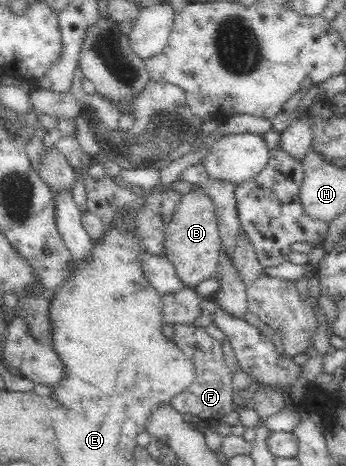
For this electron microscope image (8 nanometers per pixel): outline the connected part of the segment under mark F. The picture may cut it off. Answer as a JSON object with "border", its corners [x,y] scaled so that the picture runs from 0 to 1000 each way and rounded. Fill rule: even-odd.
{"border":[[[494,695],[500,704],[500,732],[506,745],[535,762],[540,775],[555,781],[564,803],[552,824],[529,837],[509,841],[491,865],[500,876],[529,888],[552,888],[598,903],[604,899],[633,901],[668,884],[676,884],[676,863],[671,861],[673,818],[668,792],[656,788],[650,764],[645,762],[645,734],[610,725],[598,710],[549,695]]]}

